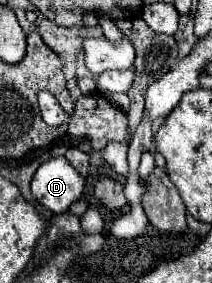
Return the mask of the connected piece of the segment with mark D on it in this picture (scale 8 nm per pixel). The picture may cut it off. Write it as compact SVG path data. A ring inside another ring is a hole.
M53 157L43 163L31 181L33 197L53 215L65 213L75 201L79 201L83 189L85 177L79 175L65 157Z

